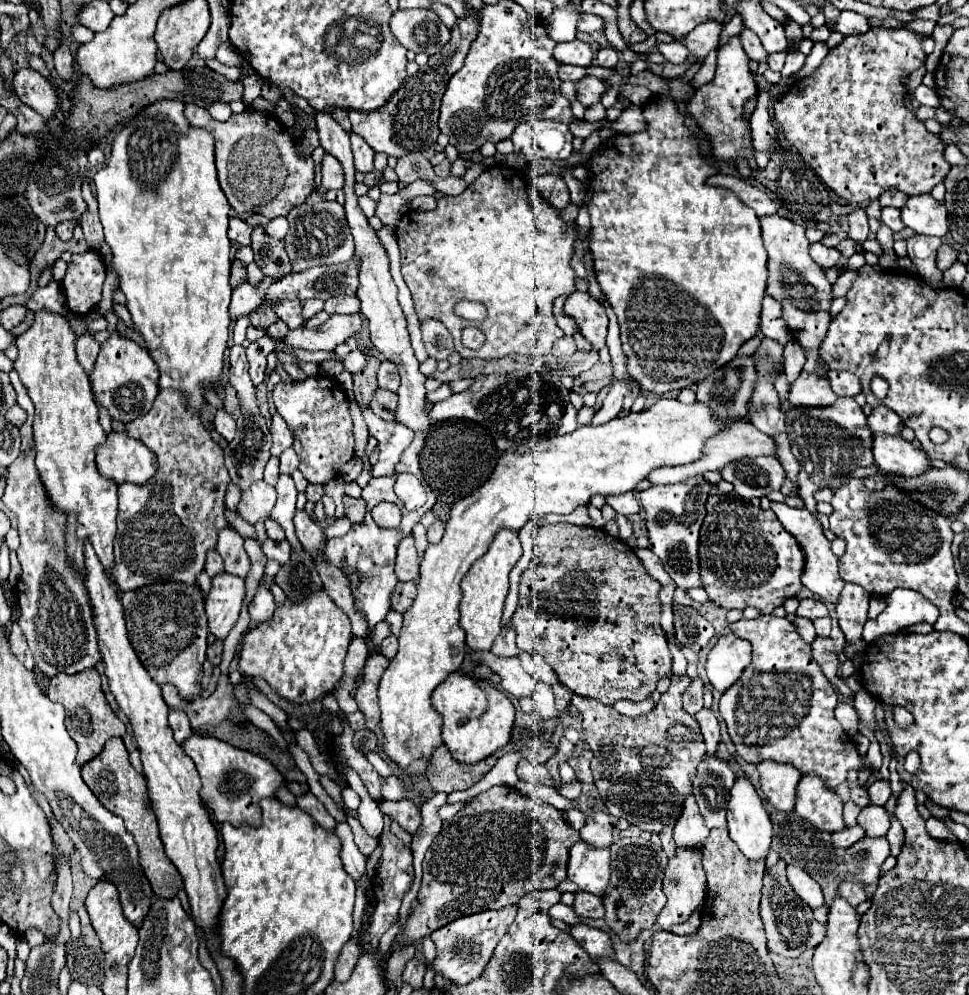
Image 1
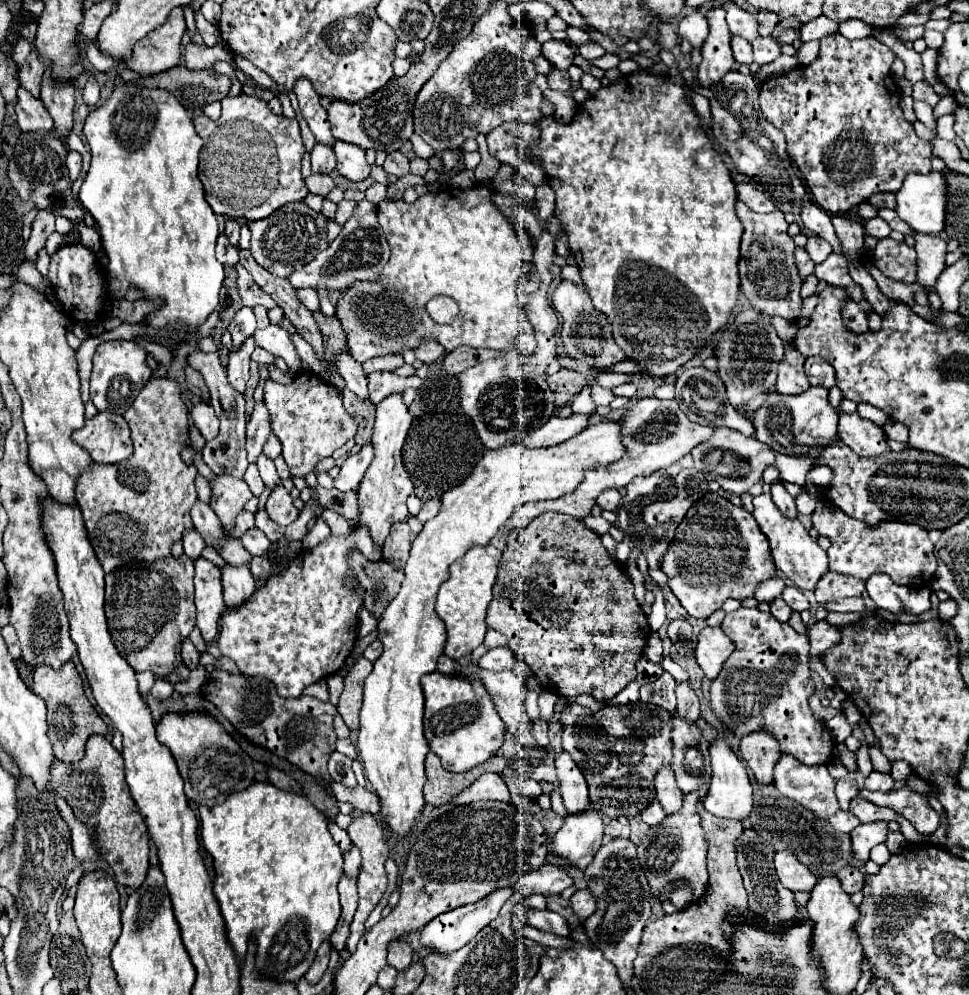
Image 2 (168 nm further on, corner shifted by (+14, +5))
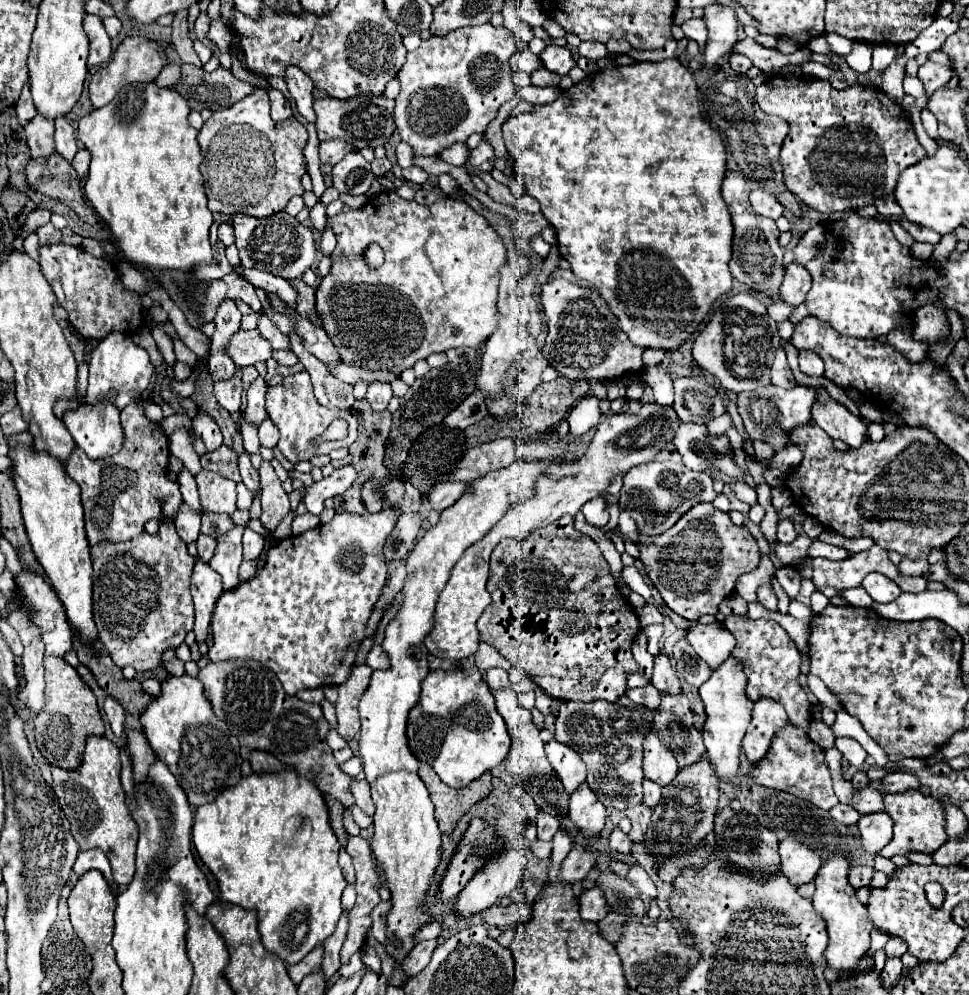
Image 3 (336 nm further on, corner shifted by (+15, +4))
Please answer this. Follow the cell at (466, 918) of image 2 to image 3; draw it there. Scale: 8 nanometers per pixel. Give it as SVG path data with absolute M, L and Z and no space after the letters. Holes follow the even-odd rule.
M508 849L504 851L504 855L500 855L500 859L492 859L492 863L488 867L484 867L484 871L480 871L480 875L476 875L476 879L472 879L472 883L468 883L468 887L464 887L464 891L460 893L460 897L456 899L452 911L460 917L460 919L472 919L474 915L480 915L482 911L498 905L498 901L506 895L510 895L522 879L522 873L526 869L526 853L520 849Z

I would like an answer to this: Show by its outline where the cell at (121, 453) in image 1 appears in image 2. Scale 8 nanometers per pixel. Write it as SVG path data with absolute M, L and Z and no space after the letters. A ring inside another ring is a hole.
M97 412L81 430L73 432L73 442L89 452L93 462L115 464L133 454L129 426L123 416Z

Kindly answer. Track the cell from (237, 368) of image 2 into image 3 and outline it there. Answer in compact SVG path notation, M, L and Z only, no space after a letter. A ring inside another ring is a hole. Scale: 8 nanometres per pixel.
M236 367L236 373L226 381L214 383L216 399L224 409L230 413L240 411L240 397L242 397L242 367Z

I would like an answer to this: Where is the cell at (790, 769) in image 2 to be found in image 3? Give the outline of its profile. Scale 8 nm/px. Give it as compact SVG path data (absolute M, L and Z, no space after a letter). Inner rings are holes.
M790 723L784 731L780 731L780 735L776 735L768 757L764 757L764 763L760 763L760 767L754 767L752 777L764 787L792 793L826 811L838 805L838 799L832 791L832 779L824 759L824 749L816 743L808 743L808 735L804 735L804 731L796 731L796 727L792 727Z

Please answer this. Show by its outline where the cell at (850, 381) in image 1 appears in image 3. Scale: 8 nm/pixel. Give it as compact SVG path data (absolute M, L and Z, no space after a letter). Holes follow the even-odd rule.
M800 351L800 371L812 377L824 377L824 363L812 351Z

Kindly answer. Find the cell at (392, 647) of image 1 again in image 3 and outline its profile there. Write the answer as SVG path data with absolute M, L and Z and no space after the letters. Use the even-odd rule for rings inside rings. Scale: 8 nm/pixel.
M374 645L368 653L368 659L366 659L366 665L370 665L372 669L384 669L388 667L388 659L386 659L386 653L380 645Z

